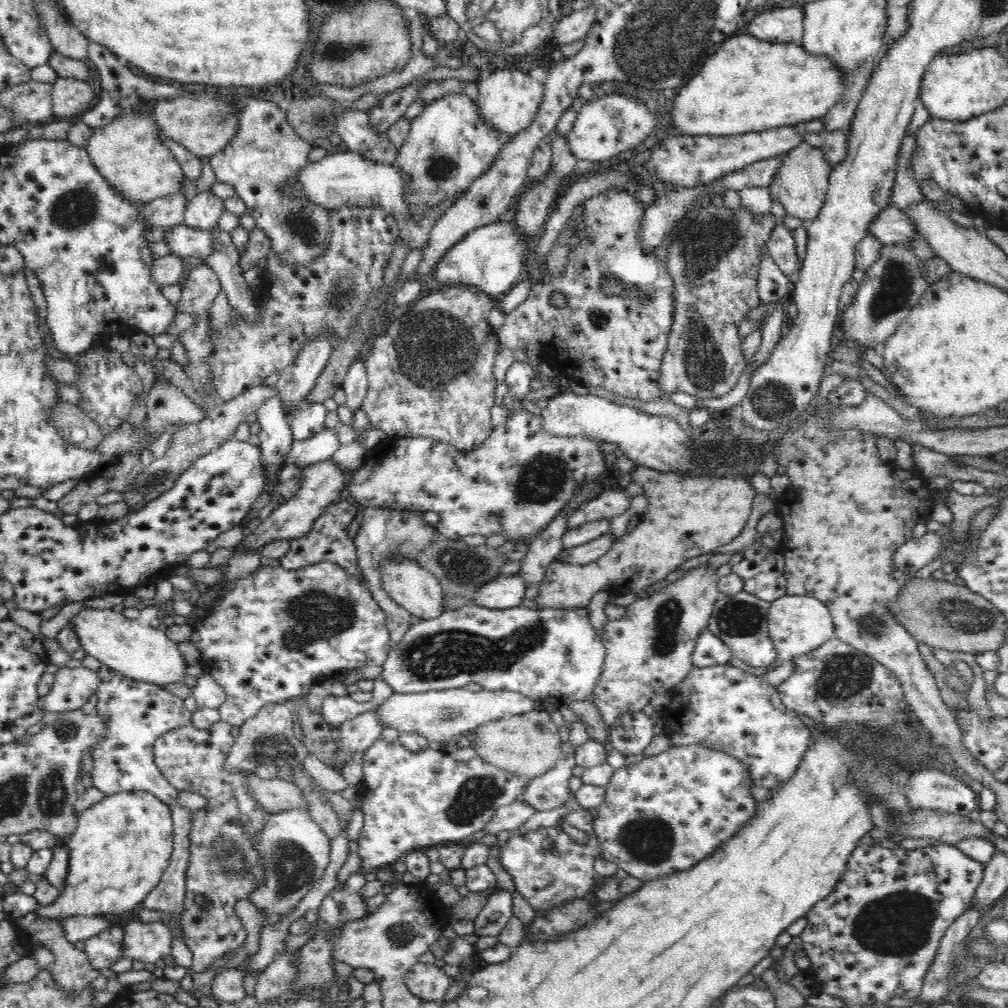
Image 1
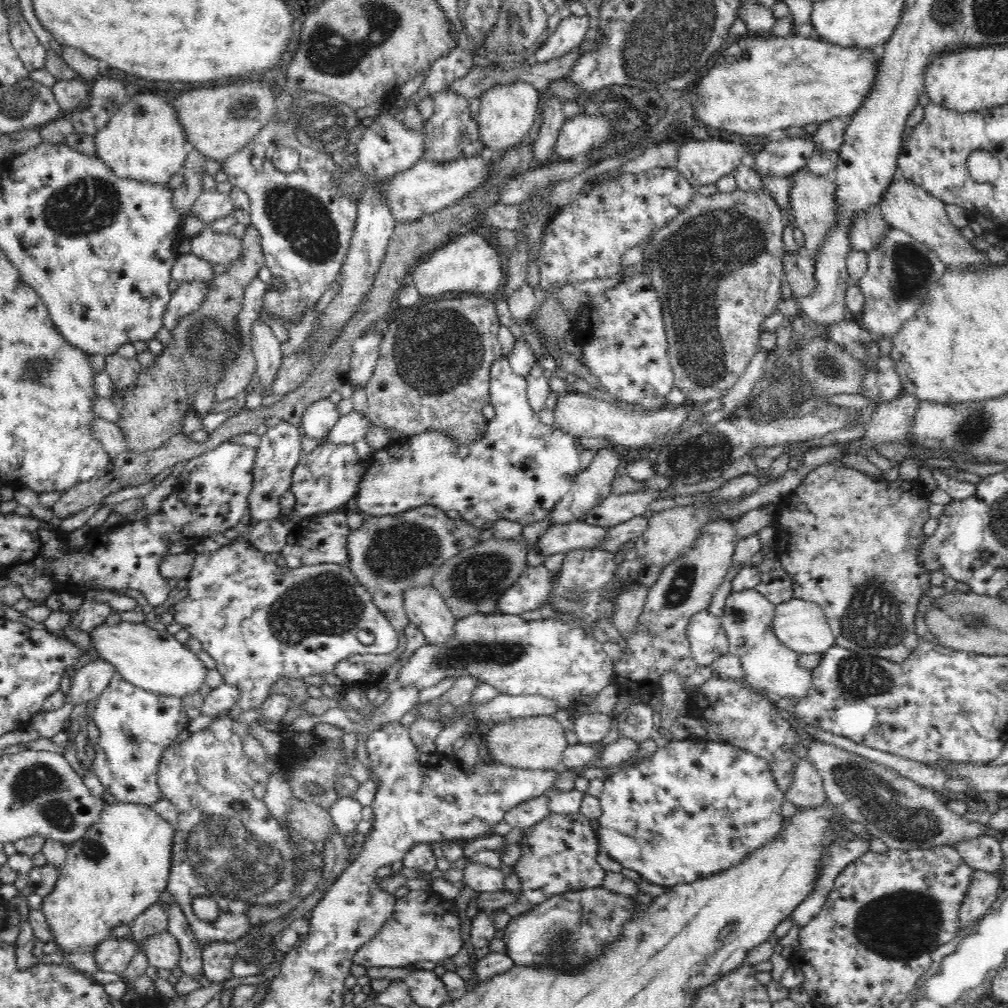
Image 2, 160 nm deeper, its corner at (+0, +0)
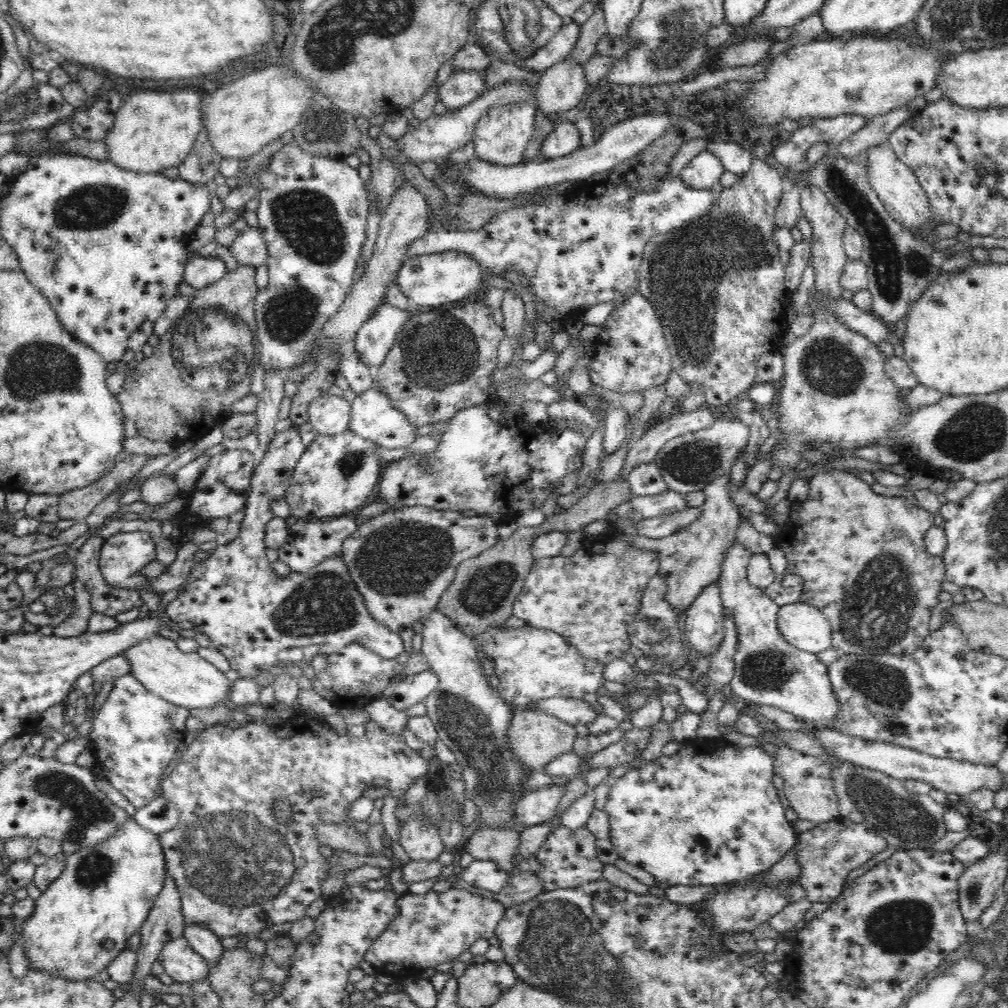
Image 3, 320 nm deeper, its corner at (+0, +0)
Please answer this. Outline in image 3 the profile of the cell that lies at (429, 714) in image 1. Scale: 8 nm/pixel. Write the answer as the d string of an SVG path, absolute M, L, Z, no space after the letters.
M553 697L532 704L532 708L540 710L546 715L556 716L559 720L571 724L572 727L579 722L588 725L602 715L602 713L598 714L583 698Z

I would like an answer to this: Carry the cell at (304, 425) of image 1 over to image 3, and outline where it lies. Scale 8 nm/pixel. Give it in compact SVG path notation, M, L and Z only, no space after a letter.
M324 395L315 398L308 408L308 425L311 425L320 436L334 436L350 429L352 420L352 403L345 397Z

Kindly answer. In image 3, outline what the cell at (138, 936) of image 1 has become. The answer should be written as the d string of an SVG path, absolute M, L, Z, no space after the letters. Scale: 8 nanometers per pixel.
M176 937L164 944L159 959L164 972L175 982L200 982L209 976L208 963L198 954L183 937Z

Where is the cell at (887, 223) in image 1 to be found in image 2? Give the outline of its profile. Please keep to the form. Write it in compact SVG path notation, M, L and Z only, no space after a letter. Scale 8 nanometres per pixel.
M879 206L858 215L850 226L849 239L851 250L868 252L872 250L885 237L890 225L884 221Z

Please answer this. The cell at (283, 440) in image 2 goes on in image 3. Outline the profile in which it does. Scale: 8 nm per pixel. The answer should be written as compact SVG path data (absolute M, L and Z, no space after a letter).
M291 427L285 432L278 432L270 442L268 454L258 462L252 472L245 517L231 540L218 546L208 558L195 564L176 599L163 608L173 625L191 622L198 633L206 634L212 640L213 648L228 659L230 667L240 674L241 679L255 679L262 670L270 672L278 664L312 664L315 656L326 658L341 652L350 644L368 647L372 653L386 659L396 658L404 653L404 642L400 635L392 632L386 625L376 623L369 615L364 597L358 592L342 554L323 560L308 572L291 572L287 576L276 575L270 567L271 562L266 557L265 530L268 521L275 517L271 509L272 502L285 496L297 462L306 450L300 431L299 428Z

